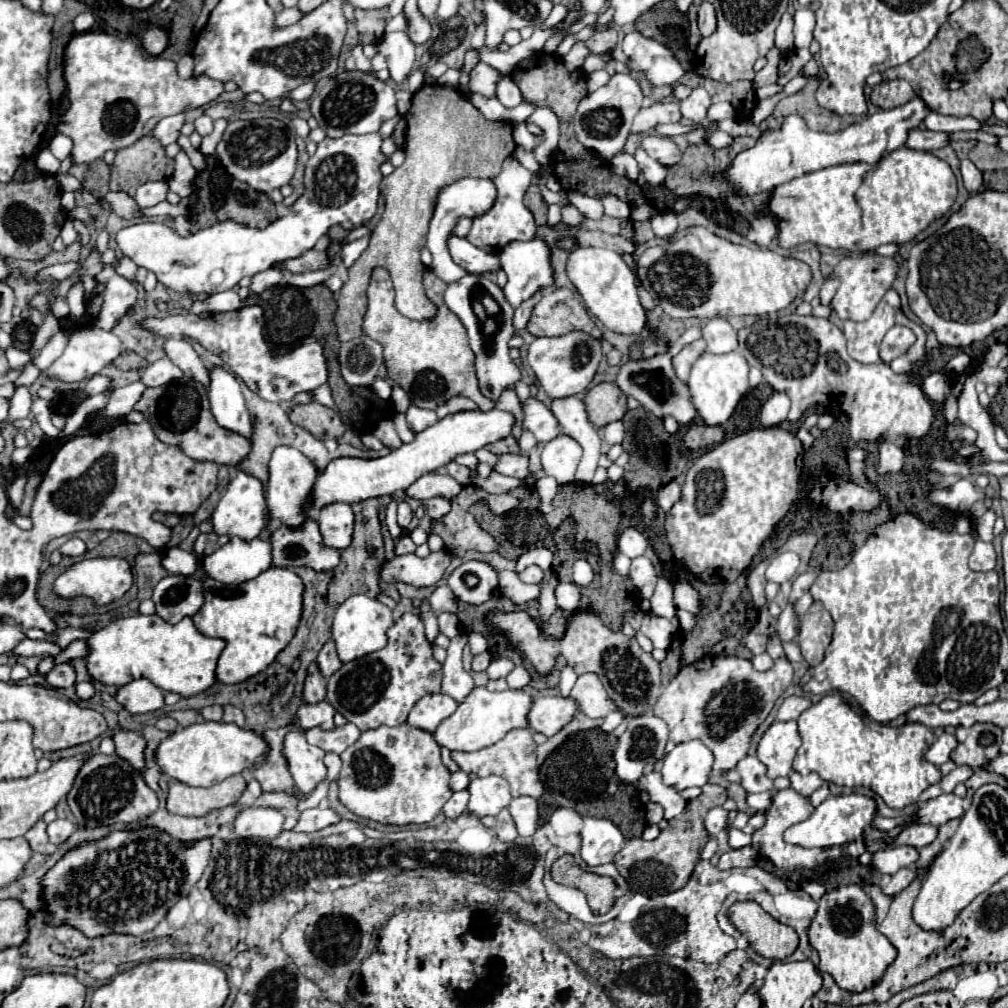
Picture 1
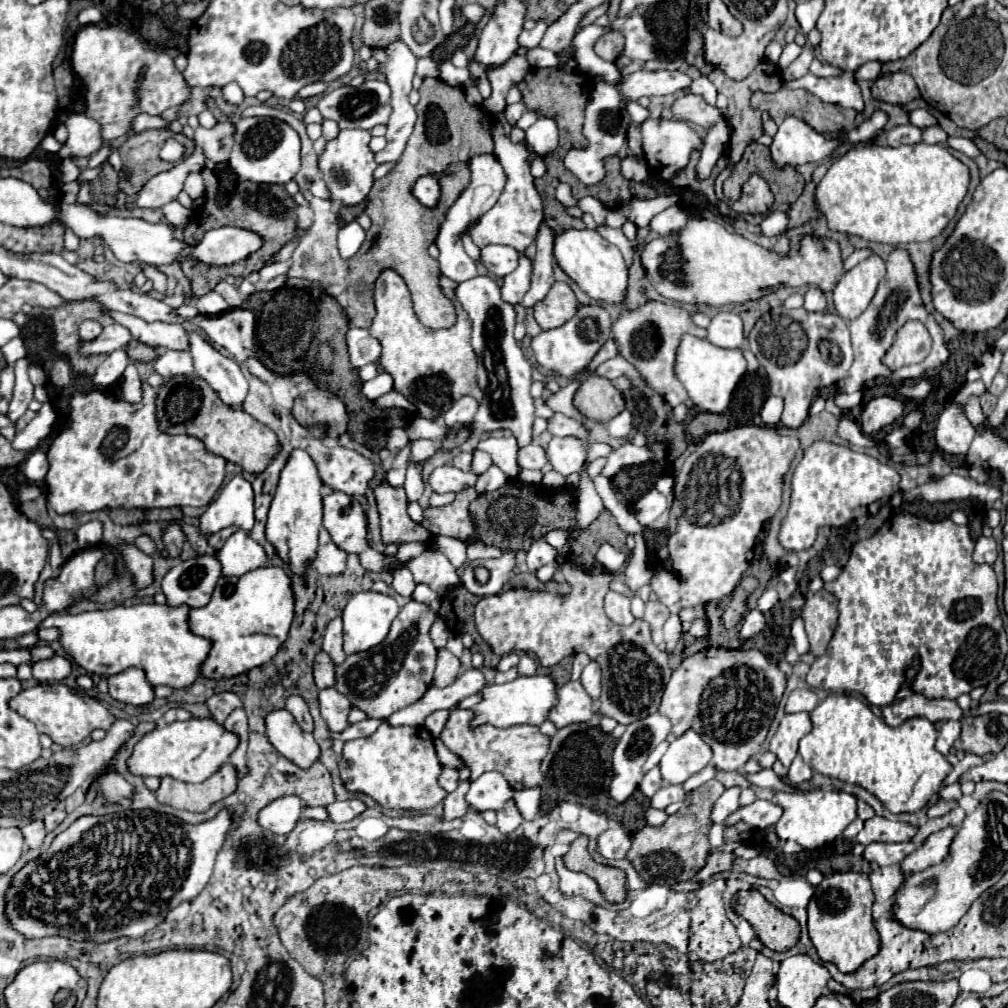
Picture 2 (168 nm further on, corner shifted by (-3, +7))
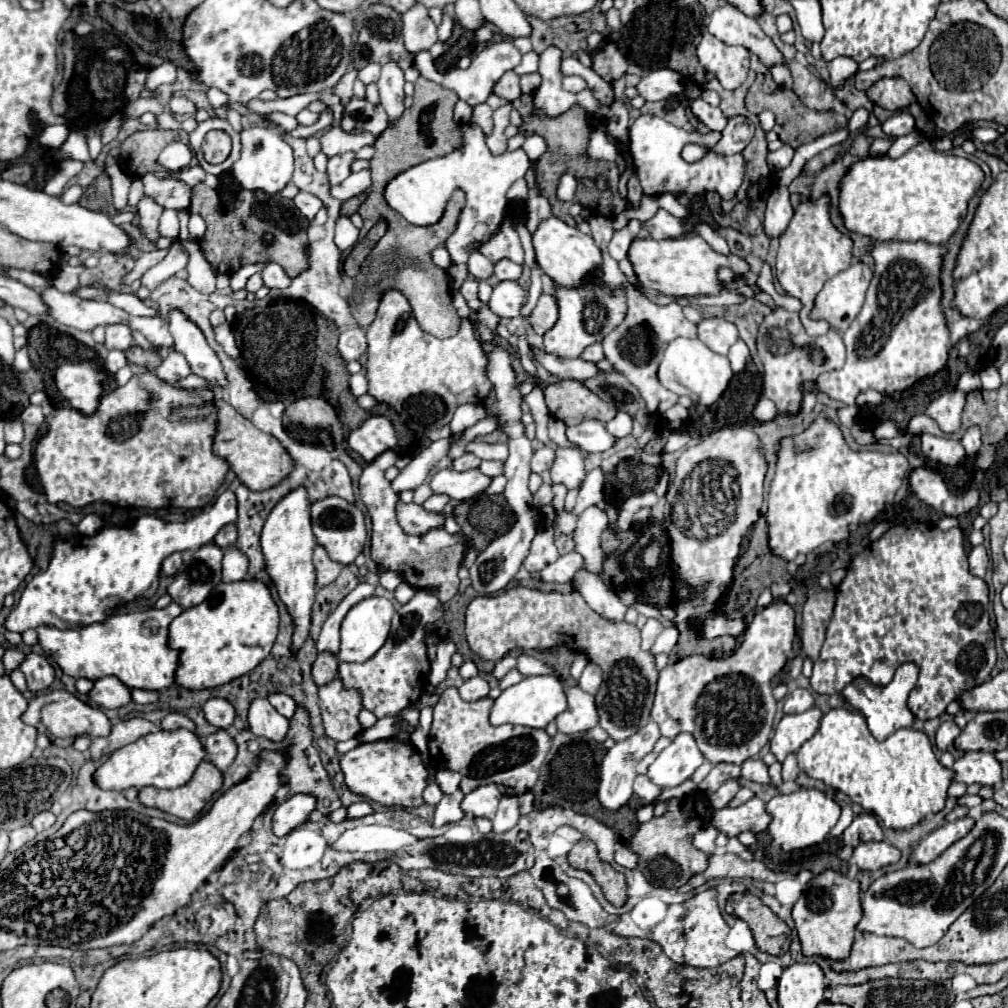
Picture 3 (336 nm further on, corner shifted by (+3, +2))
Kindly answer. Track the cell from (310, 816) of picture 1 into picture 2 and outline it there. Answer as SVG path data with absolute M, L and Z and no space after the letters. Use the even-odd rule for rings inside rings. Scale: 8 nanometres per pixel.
M346 800L346 802L332 802L326 806L328 810L328 820L332 822L348 822L356 818L360 812L366 810L366 806L360 800Z

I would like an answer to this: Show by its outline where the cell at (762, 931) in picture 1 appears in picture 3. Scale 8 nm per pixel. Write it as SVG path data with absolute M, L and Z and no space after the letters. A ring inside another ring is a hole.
M748 891L734 893L726 903L726 913L744 919L750 925L760 951L784 955L790 949L790 927L756 895Z

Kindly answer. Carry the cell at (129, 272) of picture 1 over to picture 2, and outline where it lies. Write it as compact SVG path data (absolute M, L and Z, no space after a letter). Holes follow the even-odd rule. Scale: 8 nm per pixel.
M140 264L140 266L142 266L142 272L146 274L146 278L150 278L154 282L154 290L166 294L166 276L156 266L150 266L150 264Z

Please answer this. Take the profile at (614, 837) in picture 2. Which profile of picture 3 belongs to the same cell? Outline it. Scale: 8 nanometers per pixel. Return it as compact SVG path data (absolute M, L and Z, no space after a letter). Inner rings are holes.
M618 845L618 849L616 849L616 863L626 867L626 869L636 869L638 855L634 851L630 851L628 847L624 847L624 845Z

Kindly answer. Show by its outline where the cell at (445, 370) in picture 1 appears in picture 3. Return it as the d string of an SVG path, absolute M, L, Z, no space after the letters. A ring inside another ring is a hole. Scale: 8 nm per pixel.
M386 291L378 315L366 329L368 339L368 395L398 411L414 433L430 433L446 427L454 411L464 403L484 403L492 383L486 377L488 355L474 335L472 323L462 321L454 337L438 339L420 329L410 303L400 291Z

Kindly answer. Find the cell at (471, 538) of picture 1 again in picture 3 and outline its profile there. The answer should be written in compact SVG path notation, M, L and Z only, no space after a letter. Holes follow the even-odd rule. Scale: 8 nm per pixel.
M400 499L396 503L396 515L398 515L400 527L408 535L422 535L422 533L426 533L426 531L430 531L434 527L444 525L442 513L426 513L426 509L422 505L402 503Z

